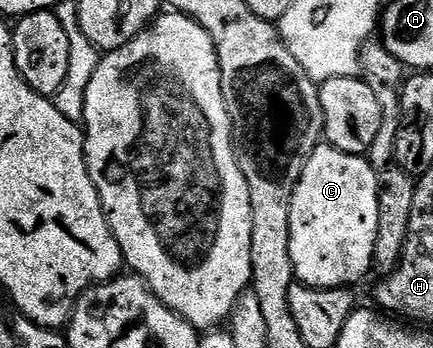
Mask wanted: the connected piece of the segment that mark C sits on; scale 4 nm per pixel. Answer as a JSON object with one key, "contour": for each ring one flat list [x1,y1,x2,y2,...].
{"contour":[[327,145,313,146,310,154,305,158,290,192,288,201,288,248,290,249,290,261,292,262,292,274,306,287,348,287,356,283,368,270,373,270,372,254,374,253,375,238,378,237,378,189,376,171,371,162,364,155,351,155,345,151,339,151,337,147]]}

